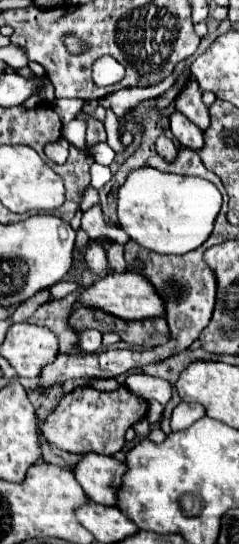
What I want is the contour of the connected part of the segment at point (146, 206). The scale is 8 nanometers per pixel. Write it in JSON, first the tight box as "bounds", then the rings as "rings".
{"bounds":[118,167,220,255],"rings":[[[138,167],[118,189],[118,223],[138,245],[164,255],[182,255],[206,241],[220,205],[220,191],[206,179]]]}

